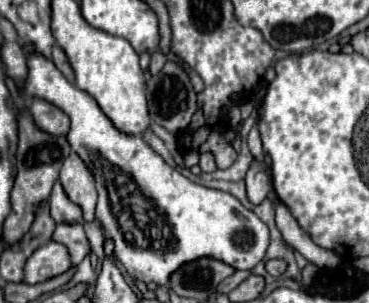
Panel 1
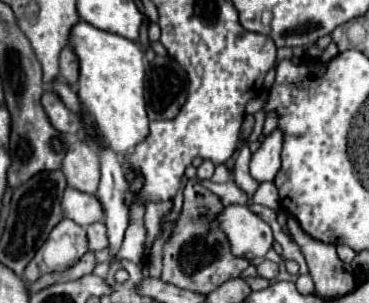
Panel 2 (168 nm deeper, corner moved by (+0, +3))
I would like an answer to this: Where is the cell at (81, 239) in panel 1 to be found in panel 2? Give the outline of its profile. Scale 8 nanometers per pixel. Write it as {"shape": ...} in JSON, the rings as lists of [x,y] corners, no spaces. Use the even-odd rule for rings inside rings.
{"shape":[[[98,221],[86,227],[88,235],[88,251],[100,251],[106,247],[106,227]]]}

